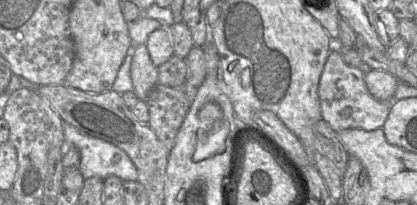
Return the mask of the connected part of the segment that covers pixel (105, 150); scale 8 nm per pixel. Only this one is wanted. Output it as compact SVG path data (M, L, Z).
M66 122L63 134L66 146L75 146L80 151L79 170L85 180L91 177L105 180L115 175L122 181L138 181L137 168L122 149L88 136Z

